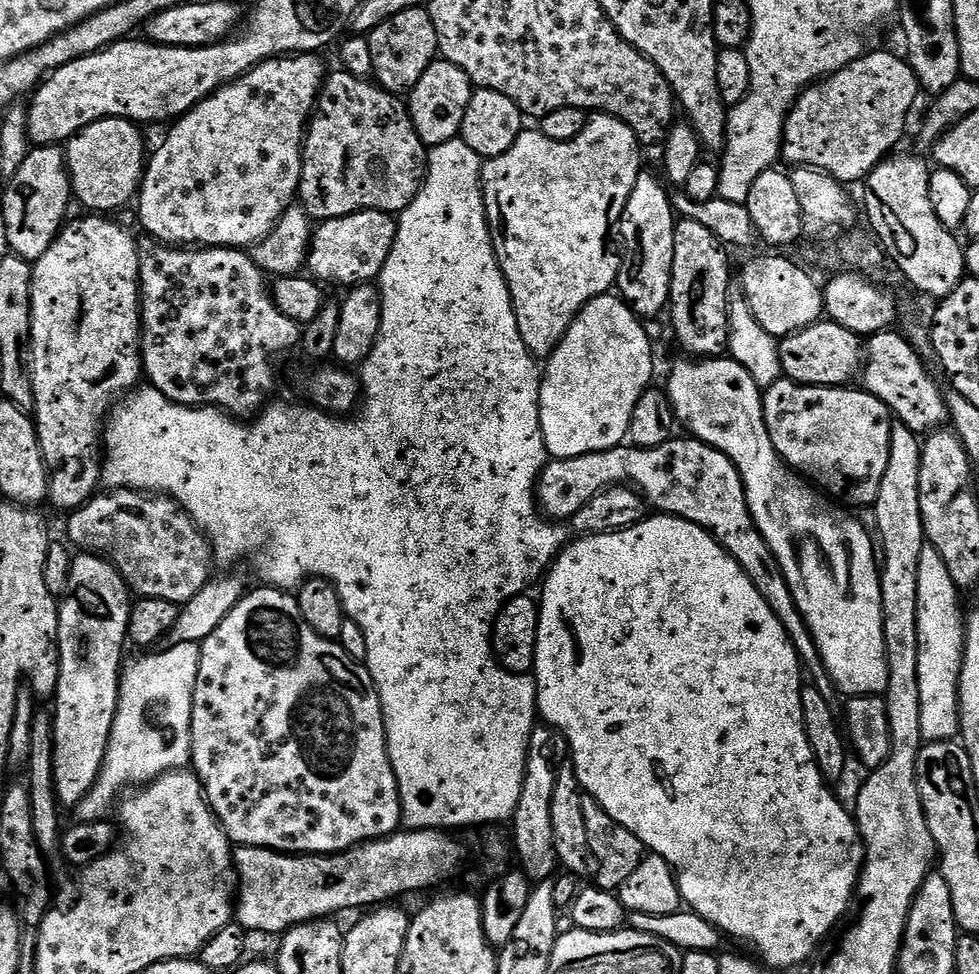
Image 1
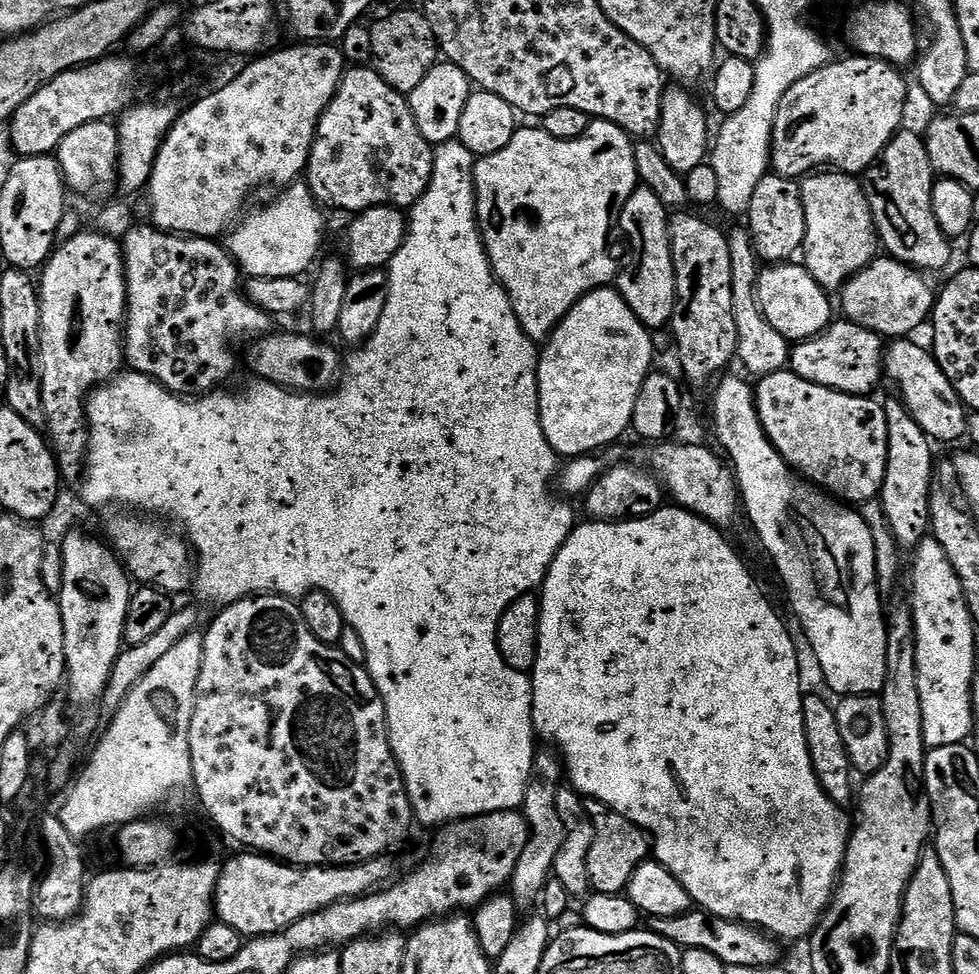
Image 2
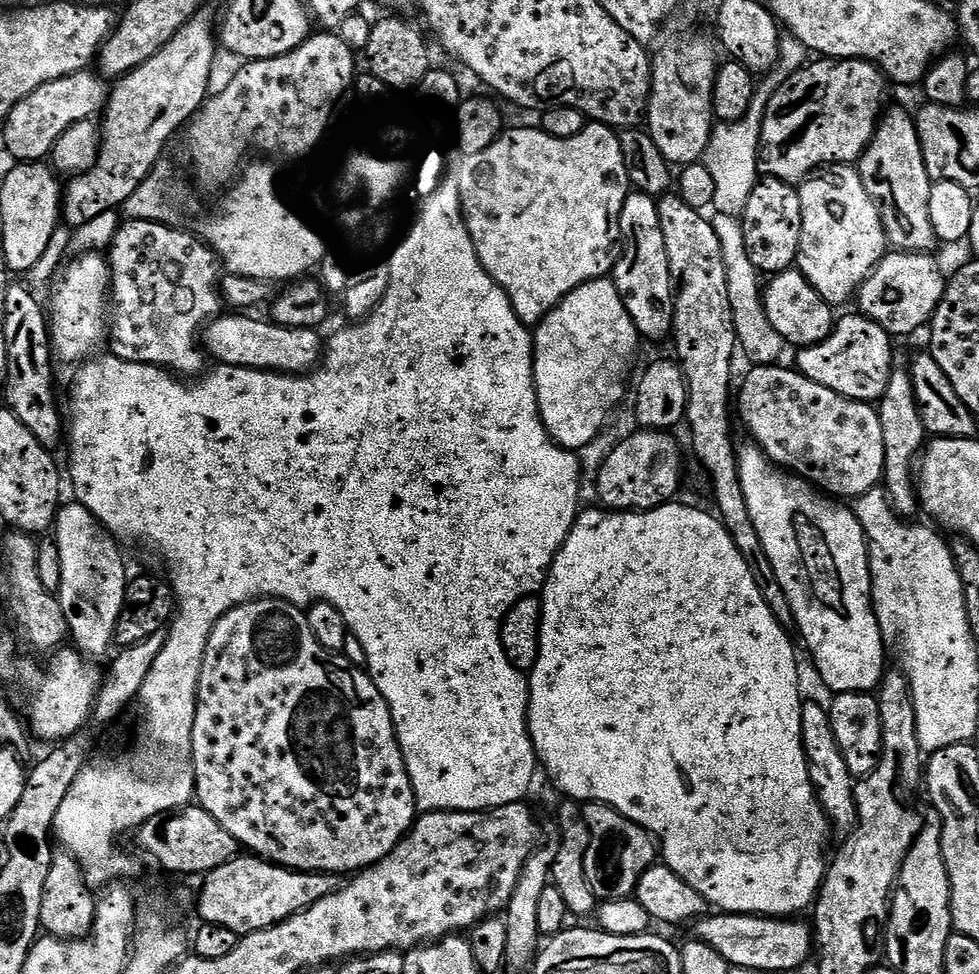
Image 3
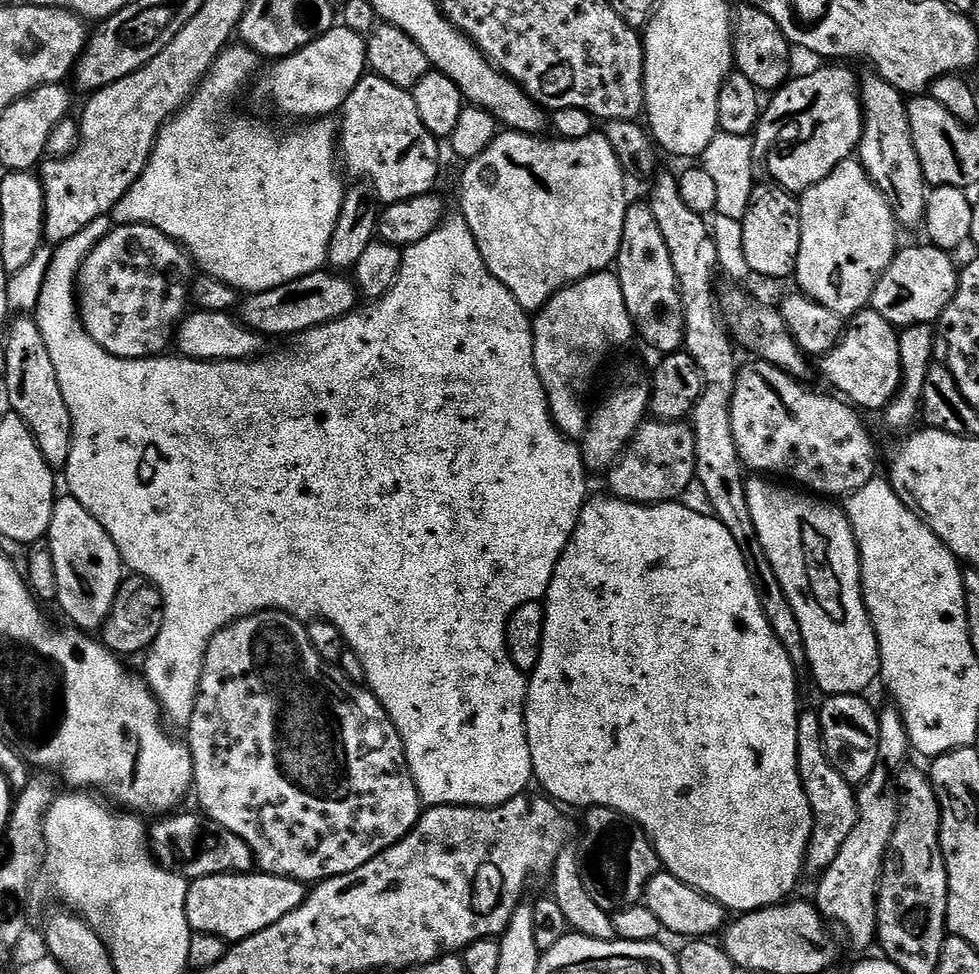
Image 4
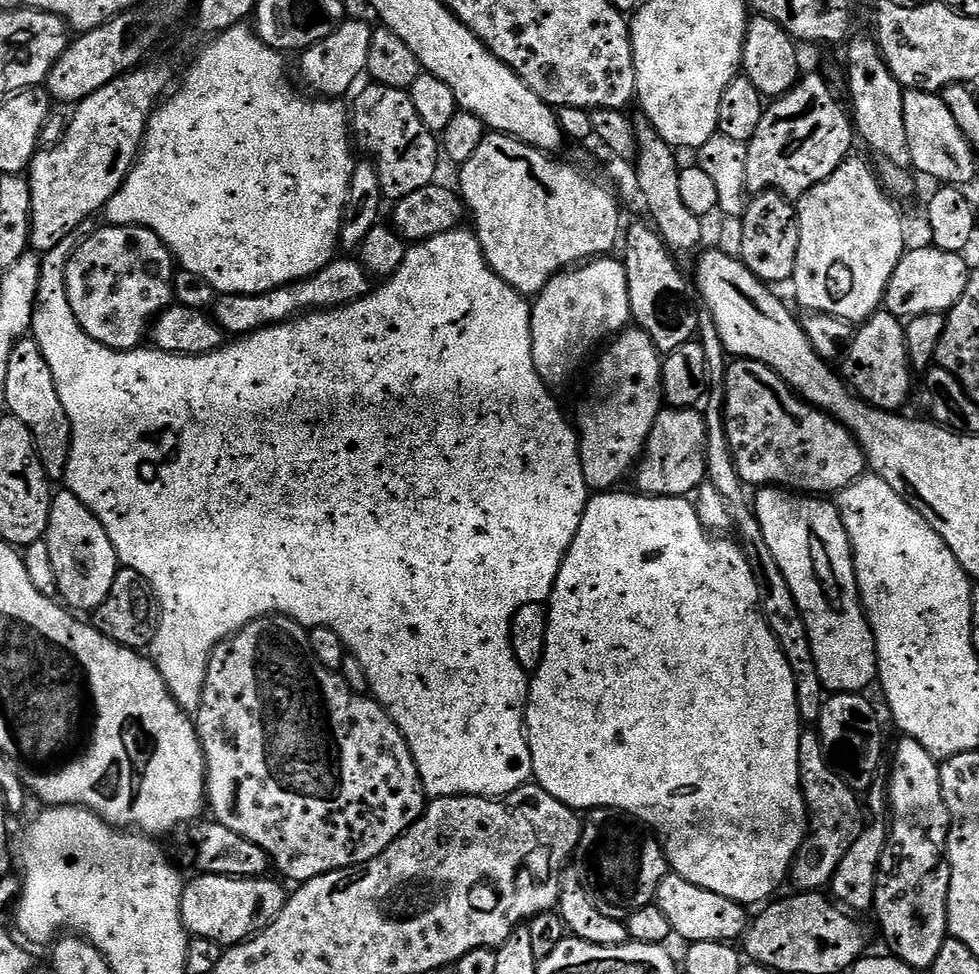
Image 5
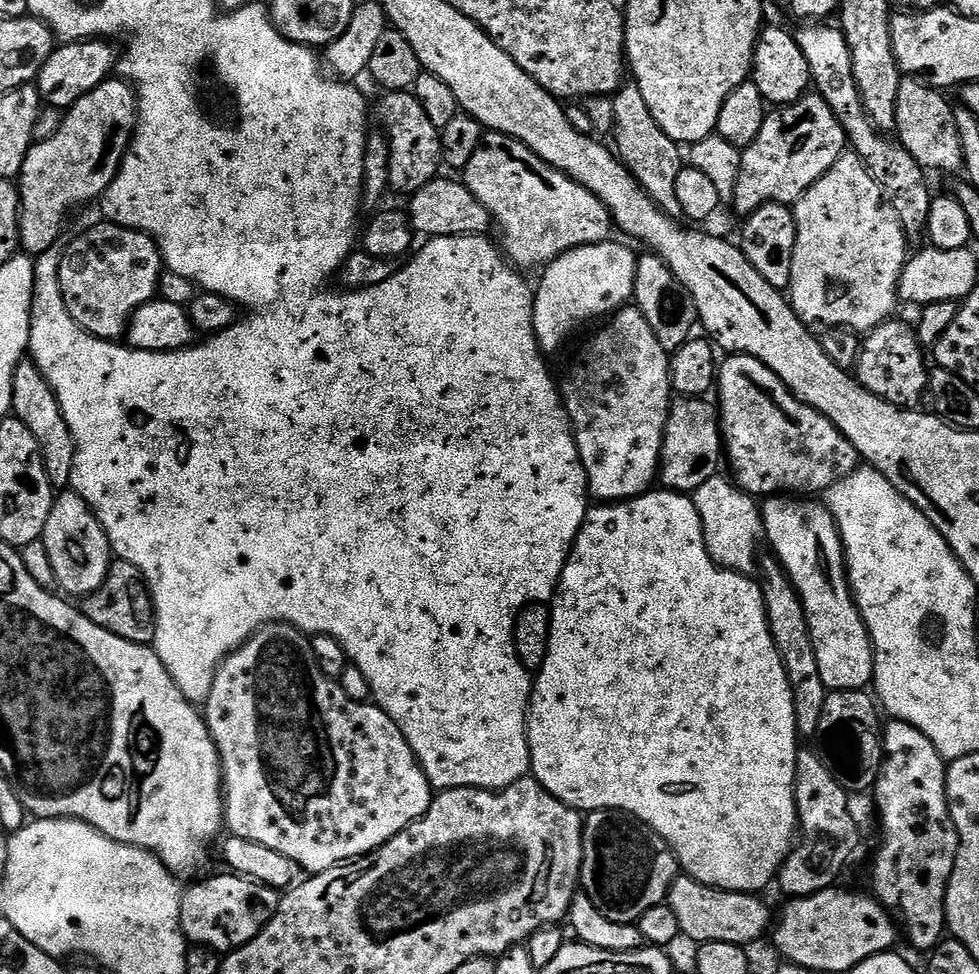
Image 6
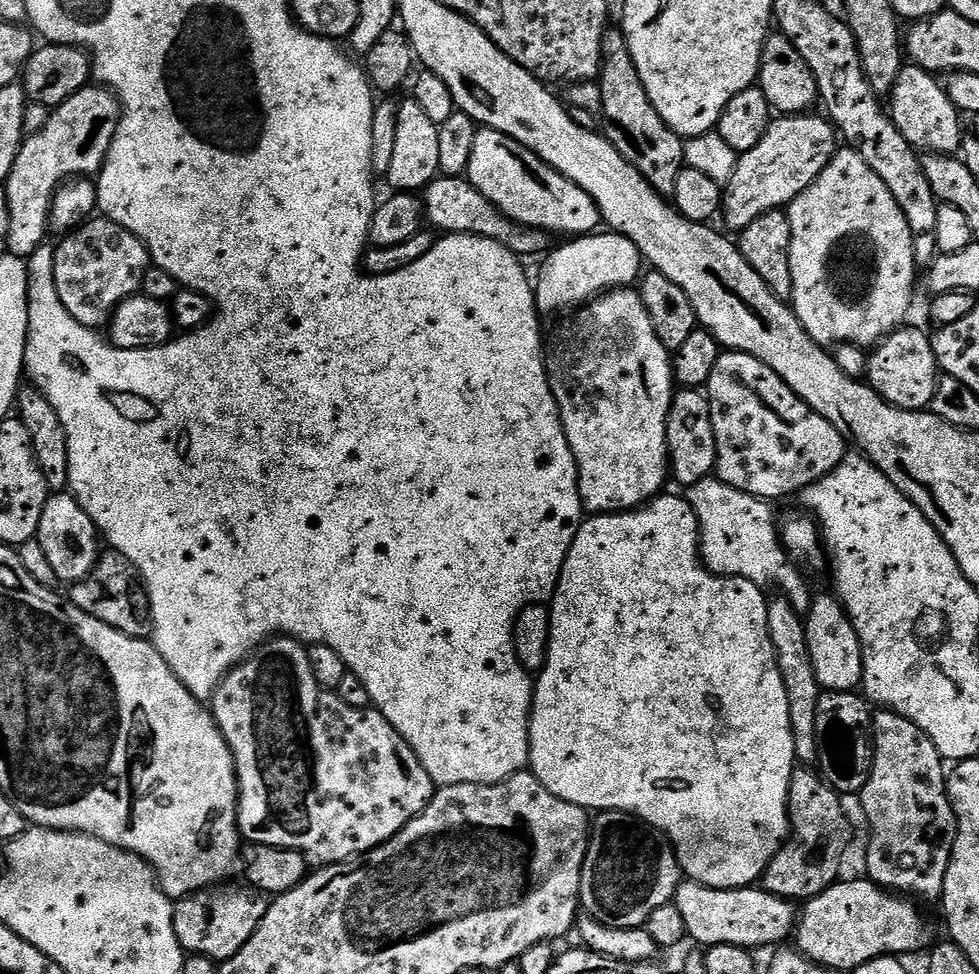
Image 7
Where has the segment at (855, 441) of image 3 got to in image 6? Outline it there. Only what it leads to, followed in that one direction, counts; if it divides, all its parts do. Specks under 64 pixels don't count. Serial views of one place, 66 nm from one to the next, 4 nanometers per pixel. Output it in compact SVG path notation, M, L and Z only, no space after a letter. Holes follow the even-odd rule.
M729 355L718 364L720 435L737 488L753 498L777 494L823 494L858 466L854 446L818 410L806 406L762 362Z

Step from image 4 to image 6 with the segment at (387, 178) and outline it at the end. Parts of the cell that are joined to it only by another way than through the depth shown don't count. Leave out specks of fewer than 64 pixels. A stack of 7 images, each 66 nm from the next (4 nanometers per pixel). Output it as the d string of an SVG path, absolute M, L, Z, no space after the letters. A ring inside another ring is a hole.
M389 92L381 95L380 105L376 112L380 115L382 131L388 138L390 146L390 178L388 187L394 193L417 192L426 182L437 179L439 168L442 168L440 158L440 129L426 118L426 110L418 102L418 98L411 92Z

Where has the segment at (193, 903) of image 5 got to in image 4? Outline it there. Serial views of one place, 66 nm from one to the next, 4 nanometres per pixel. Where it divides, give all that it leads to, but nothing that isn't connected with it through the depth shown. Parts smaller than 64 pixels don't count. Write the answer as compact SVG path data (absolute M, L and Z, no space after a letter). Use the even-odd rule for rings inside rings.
M259 870L220 873L189 883L186 918L193 932L218 934L223 940L239 942L266 930L266 926L274 926L274 922L286 918L290 910L298 910L305 895L305 885L285 876L270 876Z

